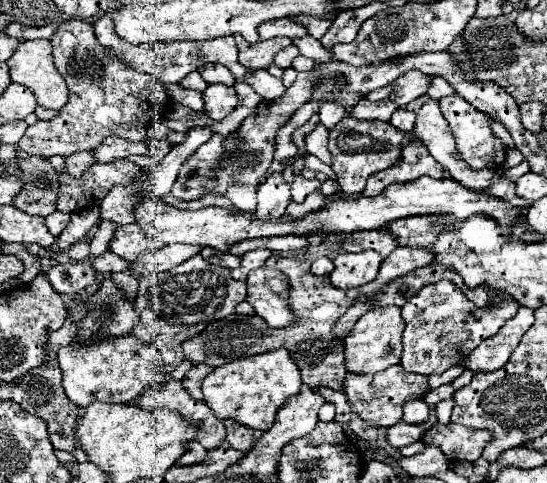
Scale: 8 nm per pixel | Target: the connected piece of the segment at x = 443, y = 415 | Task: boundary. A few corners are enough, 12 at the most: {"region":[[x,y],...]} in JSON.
{"region":[[442,400],[438,406],[438,424],[448,424],[454,400]]}

